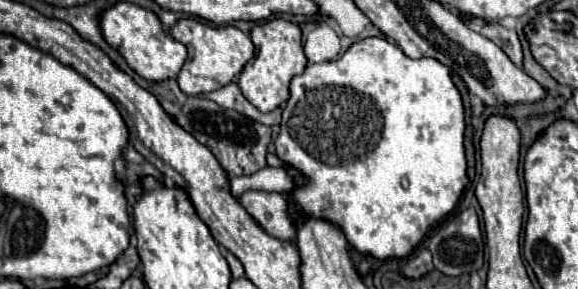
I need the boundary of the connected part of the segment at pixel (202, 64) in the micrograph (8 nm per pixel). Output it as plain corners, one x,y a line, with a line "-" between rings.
182,17
172,27
172,37
184,45
188,45
188,61
178,75
178,85
188,95
200,95
216,91
232,81
242,73
244,65
254,57
254,43
250,35
242,33
234,25
212,27
192,17

